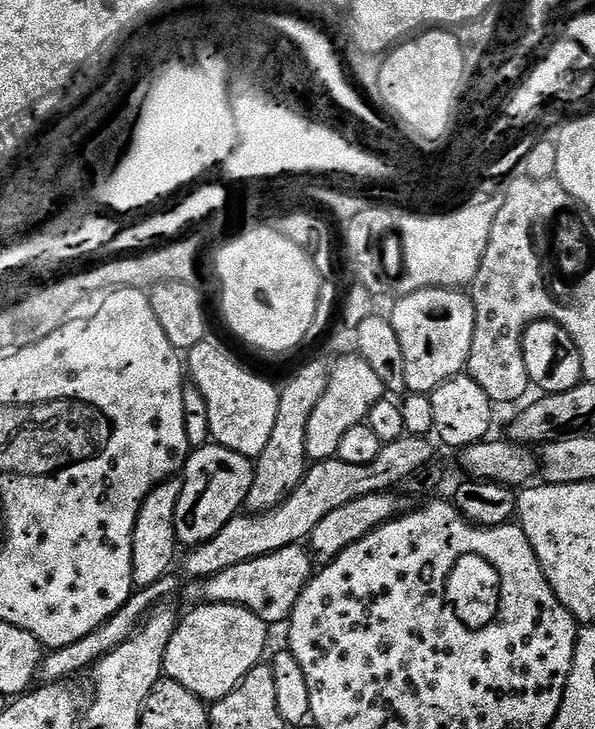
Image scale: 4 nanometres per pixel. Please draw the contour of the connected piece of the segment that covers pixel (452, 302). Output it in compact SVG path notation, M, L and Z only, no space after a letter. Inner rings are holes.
M459 287L423 288L417 292L405 292L401 300L390 311L394 334L402 342L402 358L406 358L406 389L408 392L427 392L442 386L450 378L461 375L467 369L470 358L470 346L474 342L476 311L472 305L471 295Z

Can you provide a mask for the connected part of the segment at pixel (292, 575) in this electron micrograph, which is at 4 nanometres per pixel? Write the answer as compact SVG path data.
M291 544L282 550L274 550L270 554L262 554L258 558L250 558L246 562L238 562L238 566L226 566L213 576L193 579L186 584L182 596L189 600L189 605L197 604L237 604L262 618L265 624L283 625L291 616L298 598L308 581L314 575L313 557L307 547Z

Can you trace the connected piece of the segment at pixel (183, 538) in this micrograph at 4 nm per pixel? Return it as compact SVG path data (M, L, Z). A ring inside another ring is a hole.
M215 442L189 451L182 469L182 494L176 511L176 538L181 545L205 544L247 505L256 469L249 457Z

